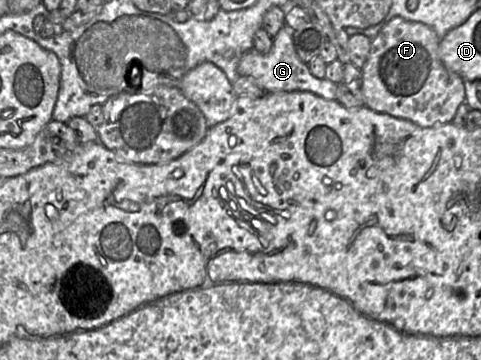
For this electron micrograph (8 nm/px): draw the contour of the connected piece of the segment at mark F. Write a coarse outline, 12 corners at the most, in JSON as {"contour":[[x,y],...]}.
{"contour":[[392,18],[361,68],[366,107],[451,123],[464,79],[434,30]]}

